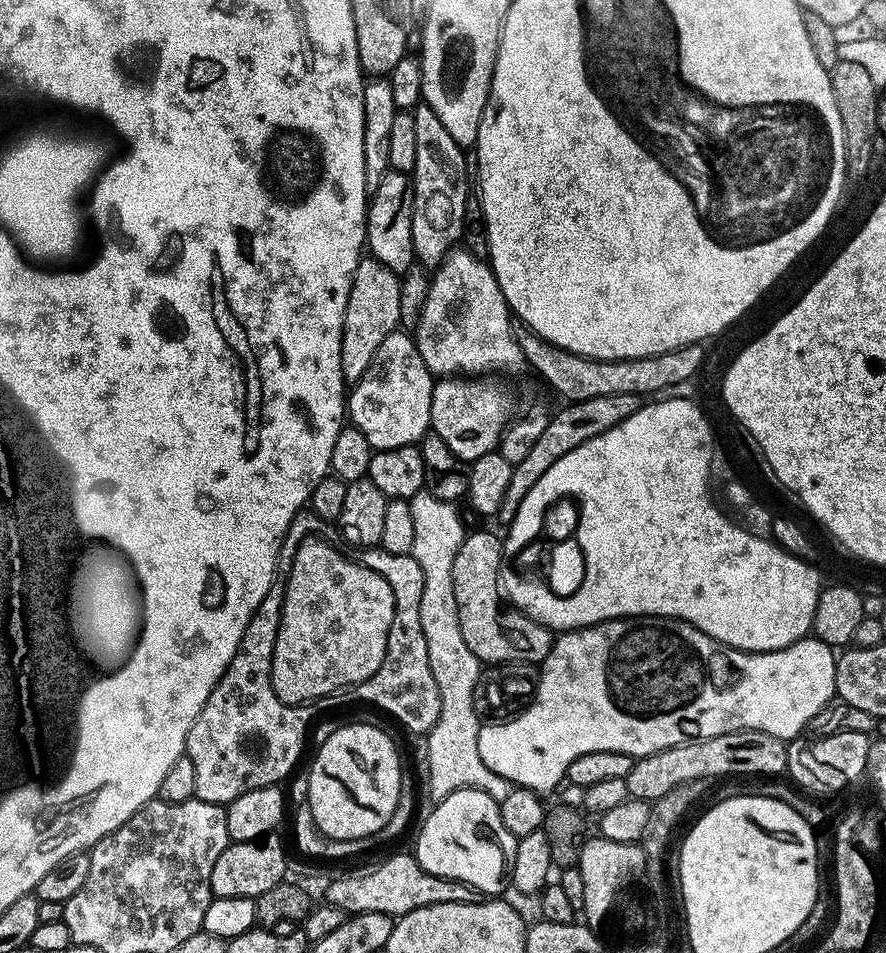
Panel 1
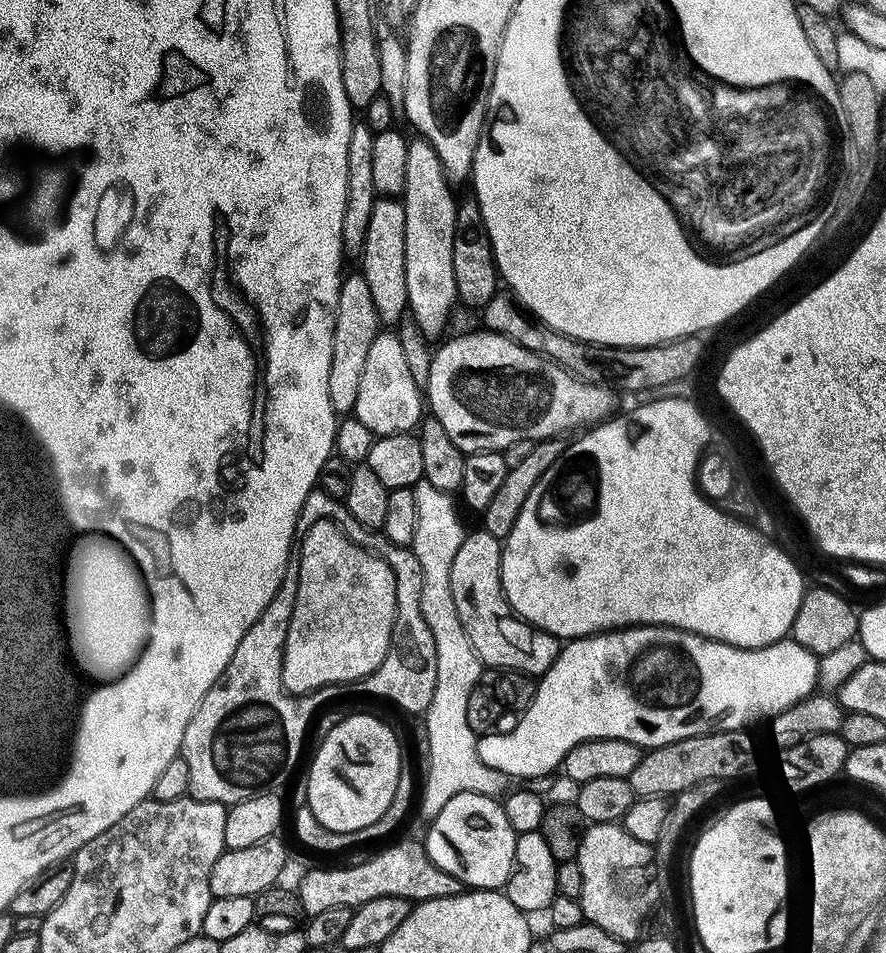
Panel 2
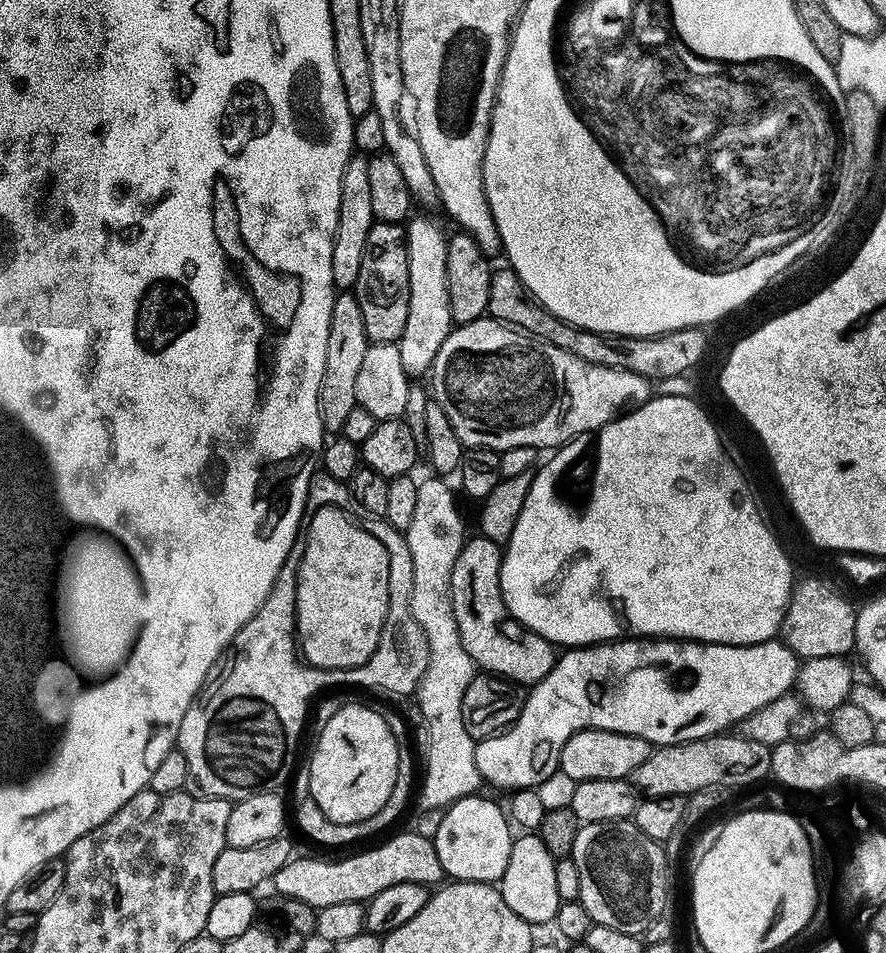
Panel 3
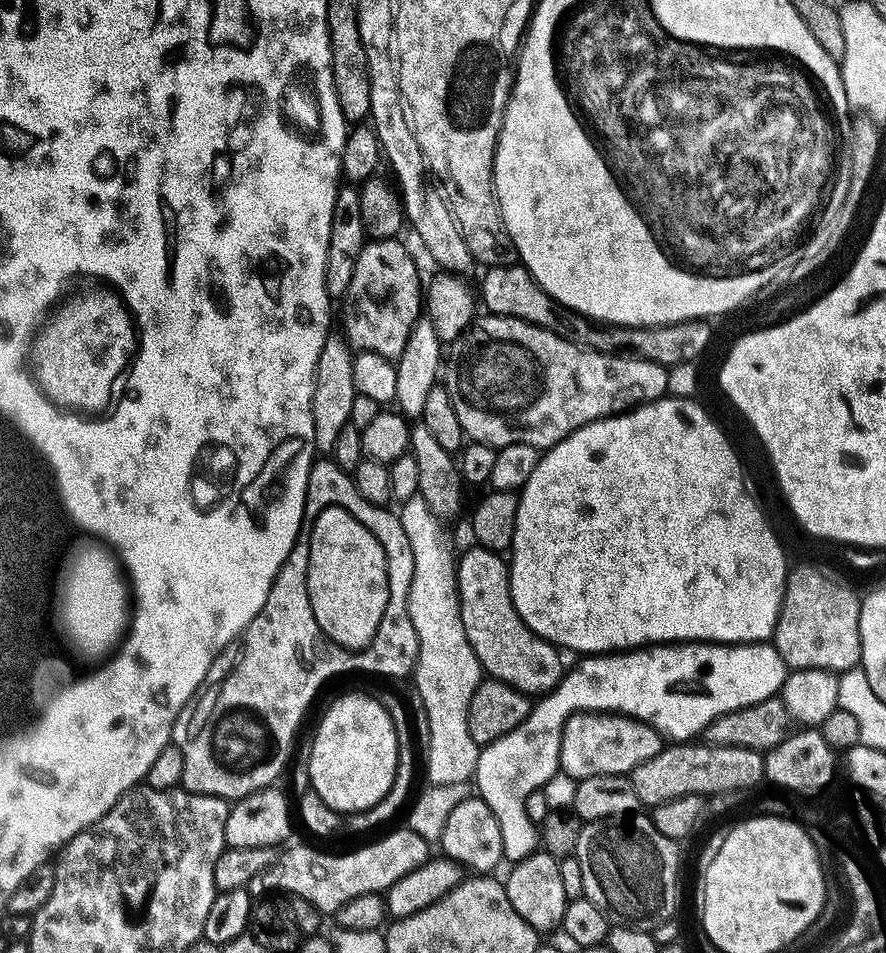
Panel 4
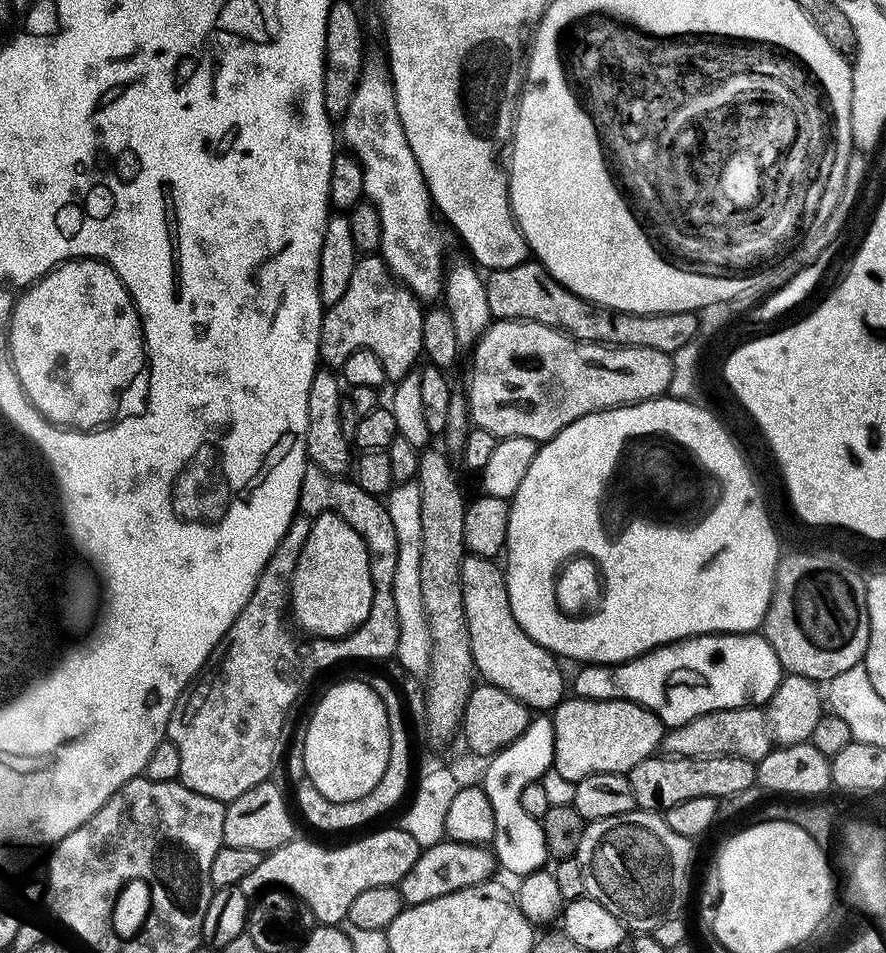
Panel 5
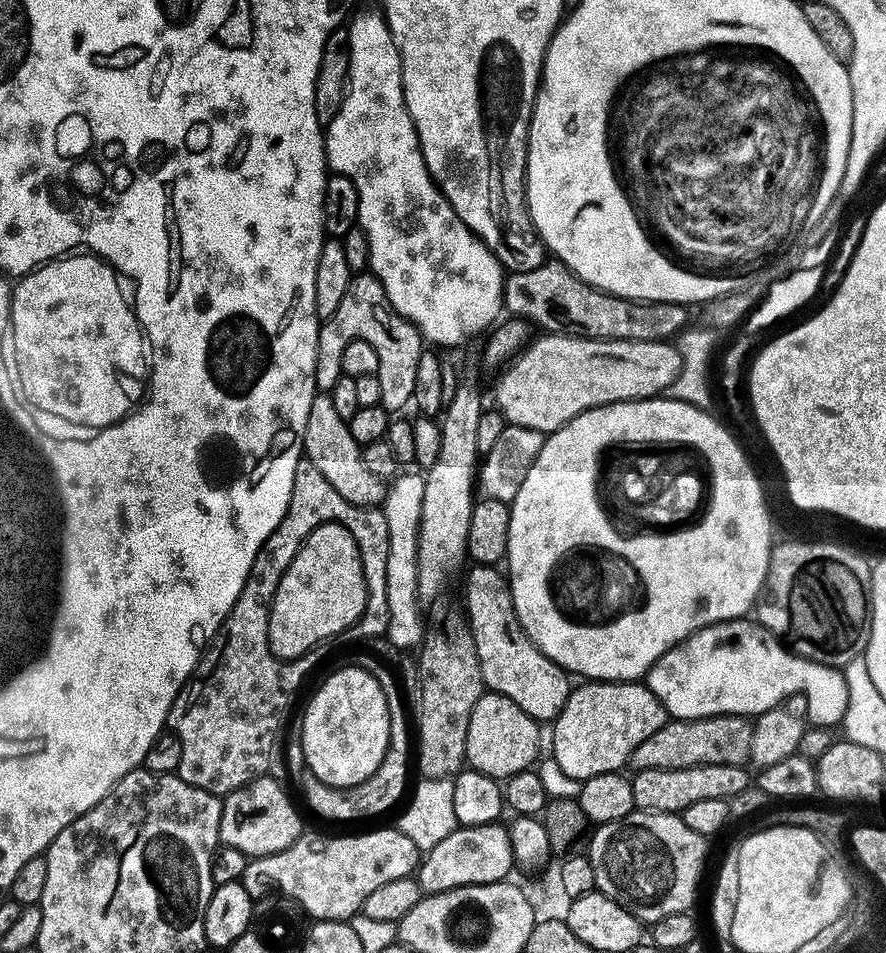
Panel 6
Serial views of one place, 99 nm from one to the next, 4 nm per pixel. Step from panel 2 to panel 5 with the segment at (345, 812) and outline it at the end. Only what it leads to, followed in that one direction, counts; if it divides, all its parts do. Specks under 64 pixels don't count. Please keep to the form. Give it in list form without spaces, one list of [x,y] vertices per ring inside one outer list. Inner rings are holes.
[[[340,680],[332,684],[324,692],[324,697],[316,704],[312,717],[308,720],[308,729],[304,732],[304,772],[303,775],[318,790],[318,794],[326,794],[334,802],[354,802],[378,782],[382,782],[382,774],[386,774],[386,762],[390,758],[390,730],[388,715],[384,703],[378,698],[371,683],[360,680]]]

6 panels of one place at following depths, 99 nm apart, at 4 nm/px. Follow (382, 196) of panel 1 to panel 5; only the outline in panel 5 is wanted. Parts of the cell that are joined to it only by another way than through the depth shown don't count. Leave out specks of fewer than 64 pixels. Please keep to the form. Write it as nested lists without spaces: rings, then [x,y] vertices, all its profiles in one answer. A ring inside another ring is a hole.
[[[361,255],[350,277],[350,286],[346,286],[346,294],[323,313],[319,336],[321,361],[327,369],[340,370],[354,349],[368,349],[378,354],[385,377],[392,382],[400,381],[417,367],[416,359],[421,359],[424,351],[424,314],[421,301],[392,275],[383,256]]]

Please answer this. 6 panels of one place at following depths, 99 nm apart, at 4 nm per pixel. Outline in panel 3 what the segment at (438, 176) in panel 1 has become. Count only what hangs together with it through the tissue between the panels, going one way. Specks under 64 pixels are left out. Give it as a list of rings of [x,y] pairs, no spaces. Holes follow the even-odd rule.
[[[413,215],[407,221],[408,265],[410,266],[410,310],[406,313],[406,330],[402,330],[400,353],[402,366],[409,377],[431,373],[432,363],[442,350],[442,342],[452,333],[453,323],[450,314],[450,294],[446,282],[446,250],[448,236],[440,229],[436,220],[428,216]]]

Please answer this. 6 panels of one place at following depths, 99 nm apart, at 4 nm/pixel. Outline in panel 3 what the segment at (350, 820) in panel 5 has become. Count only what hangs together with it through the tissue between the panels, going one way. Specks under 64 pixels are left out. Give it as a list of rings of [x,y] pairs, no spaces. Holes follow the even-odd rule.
[[[384,706],[379,711],[386,722],[386,726],[390,726],[390,734],[394,734],[398,746],[398,778],[394,782],[394,790],[390,794],[390,798],[386,798],[386,806],[382,806],[382,810],[378,810],[378,814],[374,814],[362,822],[339,824],[330,818],[326,818],[326,814],[322,814],[318,802],[314,802],[311,798],[304,798],[296,804],[296,824],[300,827],[300,832],[306,839],[313,840],[316,844],[325,844],[328,848],[340,848],[343,844],[352,844],[355,840],[364,840],[367,836],[378,835],[379,832],[385,831],[384,833],[387,833],[389,831],[387,828],[403,814],[404,807],[408,804],[408,795],[411,792],[413,795],[414,792],[414,784],[412,788],[412,748],[408,745],[408,724],[392,708]]]

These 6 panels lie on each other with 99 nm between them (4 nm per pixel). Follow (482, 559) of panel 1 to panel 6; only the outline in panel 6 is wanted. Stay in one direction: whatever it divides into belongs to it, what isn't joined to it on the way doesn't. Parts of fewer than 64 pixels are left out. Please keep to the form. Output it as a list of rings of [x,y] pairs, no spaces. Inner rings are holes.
[[[477,564],[469,569],[468,581],[464,584],[464,604],[468,607],[466,623],[472,629],[485,689],[510,698],[510,702],[522,706],[522,710],[537,722],[555,720],[562,706],[566,706],[569,673],[524,633],[514,610],[512,585],[508,583],[507,575],[491,564]]]

